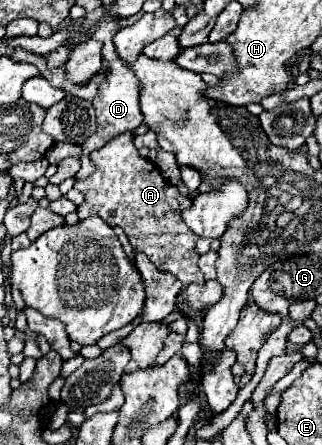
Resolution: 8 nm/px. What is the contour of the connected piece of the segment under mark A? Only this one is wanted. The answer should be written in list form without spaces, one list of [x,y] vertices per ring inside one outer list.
[[[131,133],[113,137],[101,149],[91,151],[89,157],[95,163],[95,173],[75,183],[75,189],[85,195],[85,201],[77,207],[79,219],[99,215],[111,227],[121,227],[131,247],[145,253],[159,269],[173,273],[183,283],[183,289],[191,283],[205,285],[205,277],[197,267],[199,253],[195,251],[199,235],[189,231],[181,219],[181,211],[191,207],[191,199],[181,195],[179,189],[163,177],[157,165],[139,155]]]

